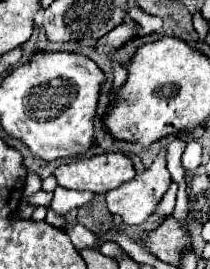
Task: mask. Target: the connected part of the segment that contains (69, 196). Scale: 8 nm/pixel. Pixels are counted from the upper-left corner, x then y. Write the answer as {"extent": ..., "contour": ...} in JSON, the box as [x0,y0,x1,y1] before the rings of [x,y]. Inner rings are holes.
{"extent":[49,187,93,215],"contour":[[[57,187],[53,191],[53,199],[49,203],[49,209],[53,209],[59,215],[65,215],[69,209],[81,207],[83,203],[87,203],[91,199],[93,199],[93,193],[89,193],[89,191],[71,191],[71,189]]]}

